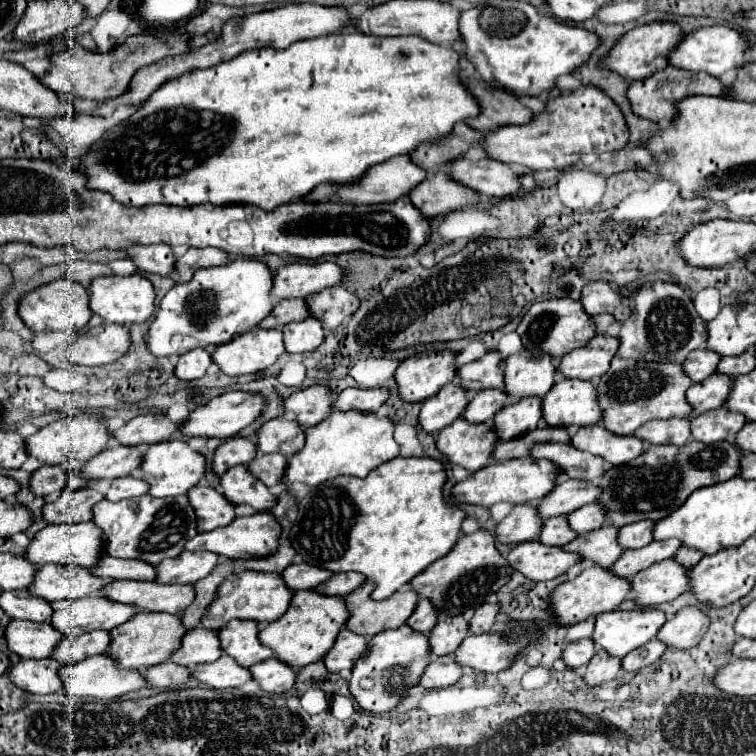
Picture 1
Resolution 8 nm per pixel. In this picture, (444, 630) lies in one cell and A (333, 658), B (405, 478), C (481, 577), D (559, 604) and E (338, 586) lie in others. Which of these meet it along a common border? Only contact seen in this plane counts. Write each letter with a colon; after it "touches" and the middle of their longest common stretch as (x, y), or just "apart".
A: apart
B: apart
C: touches (454, 615)
D: apart
E: apart

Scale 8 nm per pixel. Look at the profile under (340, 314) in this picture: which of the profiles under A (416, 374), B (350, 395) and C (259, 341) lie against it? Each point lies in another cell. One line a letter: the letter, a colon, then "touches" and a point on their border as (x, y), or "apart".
A: apart
B: apart
C: apart

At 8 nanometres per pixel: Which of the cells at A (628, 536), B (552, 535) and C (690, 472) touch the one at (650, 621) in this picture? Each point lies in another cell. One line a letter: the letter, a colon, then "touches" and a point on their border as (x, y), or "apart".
A: apart
B: apart
C: apart

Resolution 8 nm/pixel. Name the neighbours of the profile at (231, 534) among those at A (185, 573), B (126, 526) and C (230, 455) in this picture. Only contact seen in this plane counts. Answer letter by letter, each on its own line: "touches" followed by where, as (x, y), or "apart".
A: touches (203, 550)
B: touches (188, 540)
C: apart

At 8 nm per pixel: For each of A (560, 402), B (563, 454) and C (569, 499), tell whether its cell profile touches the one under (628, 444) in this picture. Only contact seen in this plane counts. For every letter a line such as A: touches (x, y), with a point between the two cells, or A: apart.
A: touches (590, 425)
B: touches (589, 452)
C: apart

